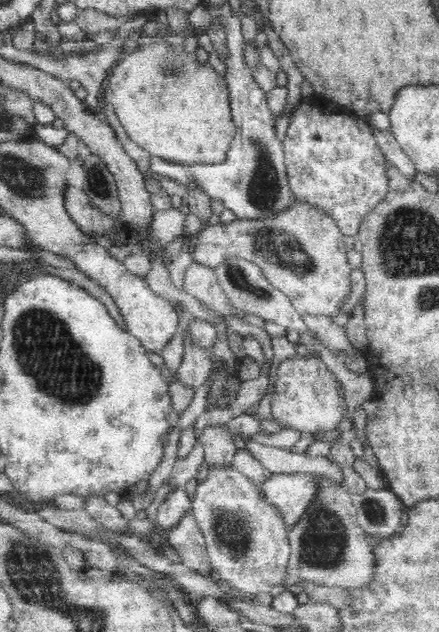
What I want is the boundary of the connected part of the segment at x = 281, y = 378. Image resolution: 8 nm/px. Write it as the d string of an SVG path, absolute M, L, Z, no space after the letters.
M295 354L278 366L270 405L272 417L286 429L300 429L319 435L335 430L341 420L341 399L337 395L335 379L325 362L315 359L313 354L306 357Z

